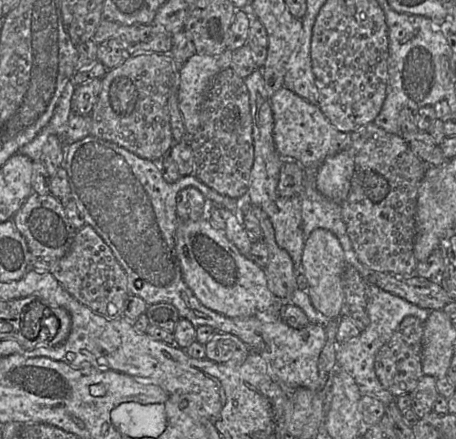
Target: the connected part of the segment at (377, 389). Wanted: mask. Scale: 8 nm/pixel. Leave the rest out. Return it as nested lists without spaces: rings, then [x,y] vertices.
[[[369,284],[367,287],[366,309],[370,319],[370,324],[366,329],[345,343],[337,342],[337,367],[344,369],[355,379],[362,395],[372,396],[387,406],[396,398],[382,386],[376,376],[374,368],[376,354],[391,339],[405,317],[415,316],[425,323],[432,310],[421,308],[375,284]]]

